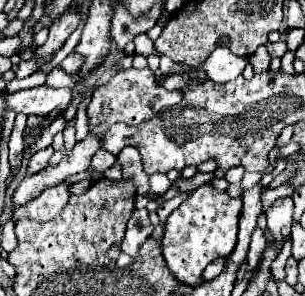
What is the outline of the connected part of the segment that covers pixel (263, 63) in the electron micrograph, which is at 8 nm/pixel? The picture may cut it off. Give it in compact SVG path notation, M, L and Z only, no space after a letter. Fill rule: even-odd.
M264 45L258 47L253 55L248 58L256 74L267 71L270 66L271 57Z

